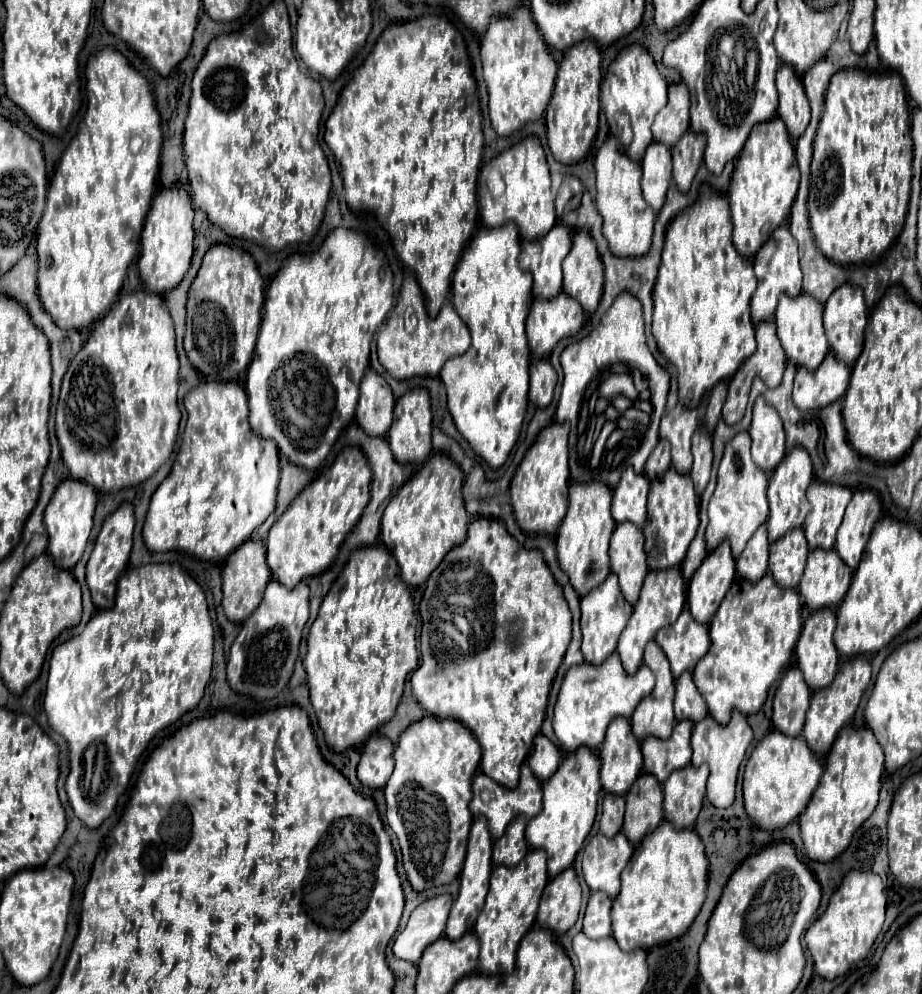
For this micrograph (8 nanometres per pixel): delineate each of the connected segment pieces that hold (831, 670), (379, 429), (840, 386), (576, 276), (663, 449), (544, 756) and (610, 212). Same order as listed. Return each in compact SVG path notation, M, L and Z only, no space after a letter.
M821 608L821 612L811 612L811 616L803 624L795 656L811 690L829 686L837 672L839 652L833 644L835 622L835 610Z
M367 370L359 386L359 402L355 420L369 436L385 436L391 420L393 420L393 406L395 398L391 386L375 372Z
M833 352L825 356L817 370L797 368L795 374L795 388L793 388L793 402L799 410L813 410L823 408L845 394L849 384L851 368L833 358Z
M579 230L573 236L573 248L563 262L563 292L569 292L569 296L581 300L581 306L587 314L593 314L599 304L599 298L603 294L603 264L593 234L589 230Z
M661 438L659 444L655 446L655 450L651 452L647 464L645 464L645 472L649 474L649 478L653 478L653 476L661 476L667 468L671 468L669 442L665 438Z
M537 734L533 740L533 748L529 752L527 762L533 770L533 774L541 782L545 782L557 770L557 766L561 762L561 752L549 738L545 738L543 734Z
M609 134L597 152L595 172L597 172L595 206L603 218L603 236L607 238L611 252L615 256L633 256L633 258L647 254L651 246L655 214L641 196L639 162L629 160L629 156L625 156L625 152L621 150L619 140L613 134Z

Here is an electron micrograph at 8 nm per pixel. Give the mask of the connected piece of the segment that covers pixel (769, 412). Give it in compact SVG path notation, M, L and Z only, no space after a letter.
M757 396L753 404L749 436L753 440L751 456L755 464L761 470L773 470L785 456L785 432L781 418L763 396Z

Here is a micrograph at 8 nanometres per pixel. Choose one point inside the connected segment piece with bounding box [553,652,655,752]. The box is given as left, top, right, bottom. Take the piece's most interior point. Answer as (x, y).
(591, 696)

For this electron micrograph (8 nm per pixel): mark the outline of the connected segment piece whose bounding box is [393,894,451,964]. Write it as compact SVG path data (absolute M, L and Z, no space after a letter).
M441 894L419 904L411 912L405 930L395 938L393 954L401 960L417 964L423 950L443 936L449 910L451 894Z

